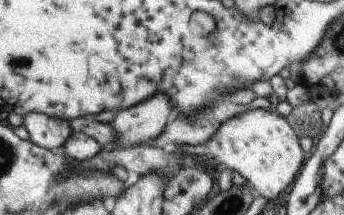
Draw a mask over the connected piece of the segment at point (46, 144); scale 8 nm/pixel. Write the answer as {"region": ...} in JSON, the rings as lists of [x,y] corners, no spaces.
{"region":[[[31,111],[24,116],[23,124],[29,139],[45,149],[51,150],[61,147],[71,137],[73,129],[67,119],[59,117],[47,117],[43,113]]]}

